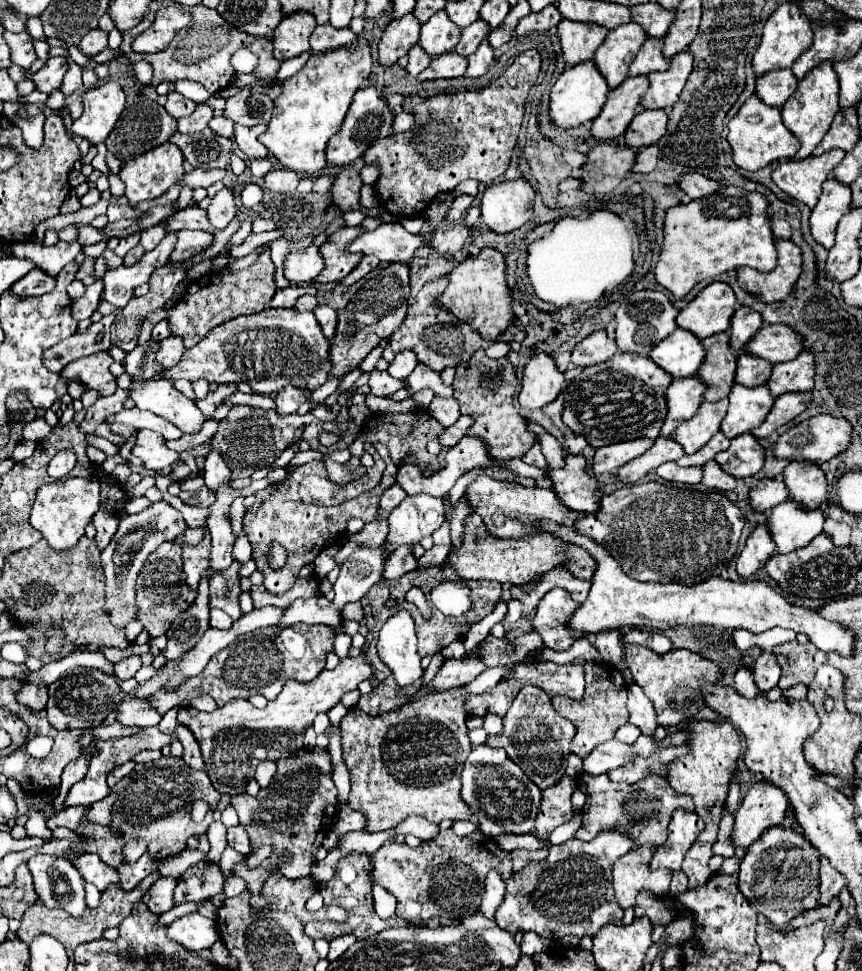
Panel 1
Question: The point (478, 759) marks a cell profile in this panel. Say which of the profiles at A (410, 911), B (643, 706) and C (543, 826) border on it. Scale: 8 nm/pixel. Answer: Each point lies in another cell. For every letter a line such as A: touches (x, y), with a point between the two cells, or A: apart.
A: touches (485, 834)
B: apart
C: touches (537, 812)

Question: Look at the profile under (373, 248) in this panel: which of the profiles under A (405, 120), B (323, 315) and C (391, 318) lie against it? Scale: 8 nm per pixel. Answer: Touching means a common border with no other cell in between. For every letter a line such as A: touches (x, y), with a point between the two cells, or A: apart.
A: apart
B: apart
C: touches (399, 263)

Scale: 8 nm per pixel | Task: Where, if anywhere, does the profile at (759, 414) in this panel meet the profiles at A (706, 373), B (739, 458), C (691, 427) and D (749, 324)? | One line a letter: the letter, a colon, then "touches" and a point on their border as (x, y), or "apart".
A: touches (729, 390)
B: touches (739, 434)
C: touches (725, 414)
D: apart

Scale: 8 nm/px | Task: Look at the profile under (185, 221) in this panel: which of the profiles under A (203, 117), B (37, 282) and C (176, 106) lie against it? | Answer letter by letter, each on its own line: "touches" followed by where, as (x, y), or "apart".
A: apart
B: apart
C: apart

